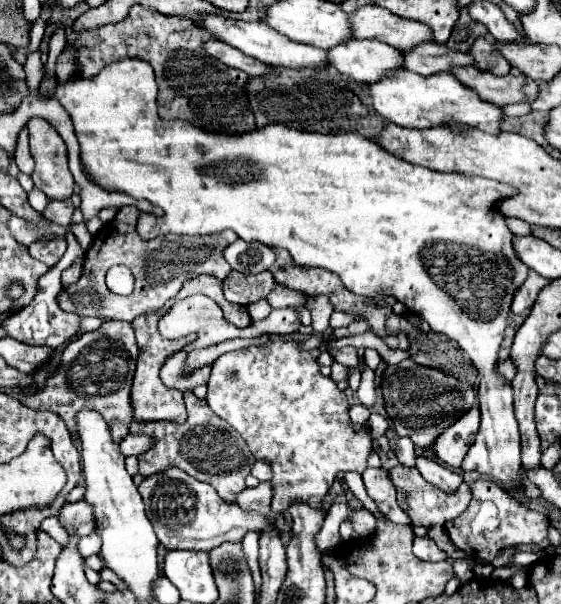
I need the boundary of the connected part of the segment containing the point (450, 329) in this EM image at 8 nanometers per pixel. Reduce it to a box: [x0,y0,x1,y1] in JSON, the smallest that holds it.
[48,58,528,494]

